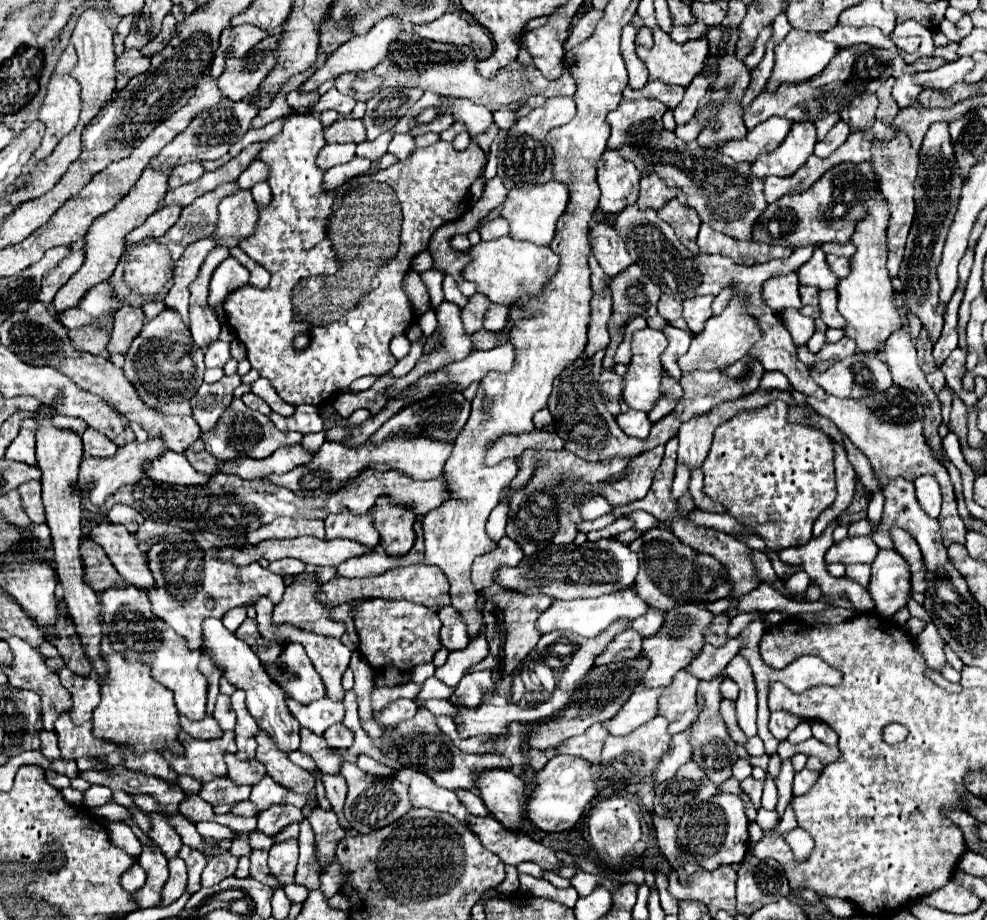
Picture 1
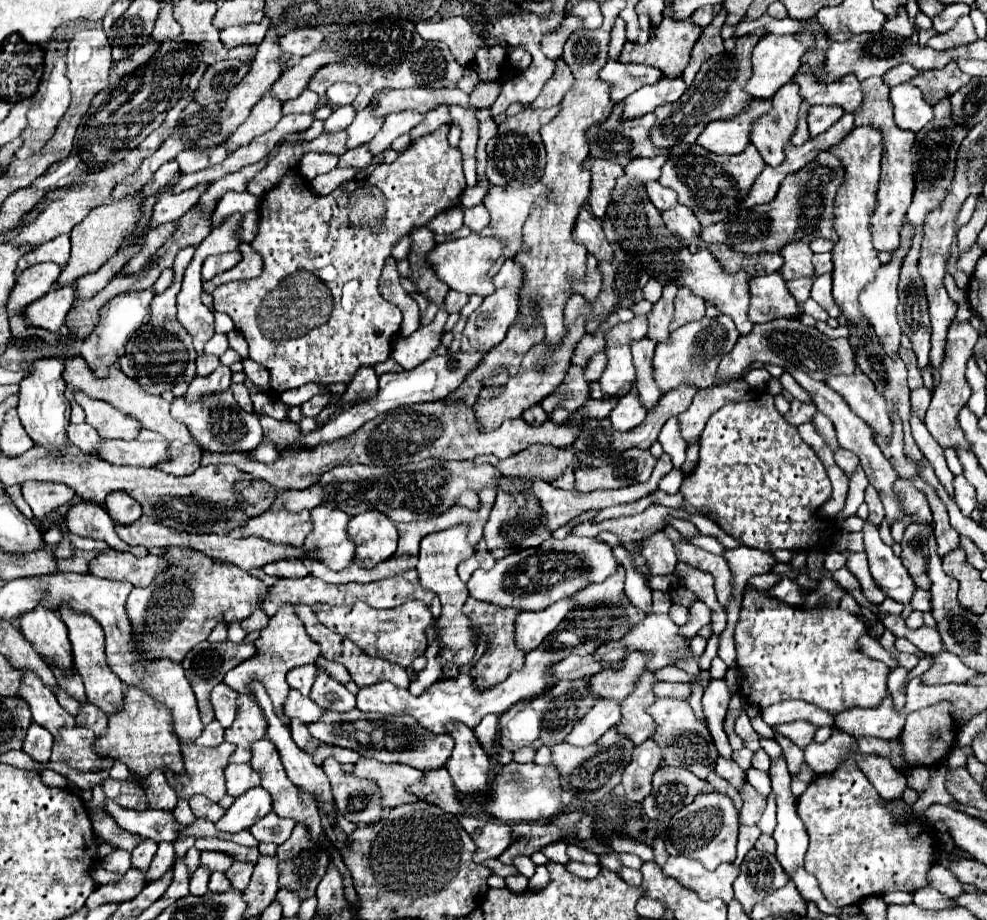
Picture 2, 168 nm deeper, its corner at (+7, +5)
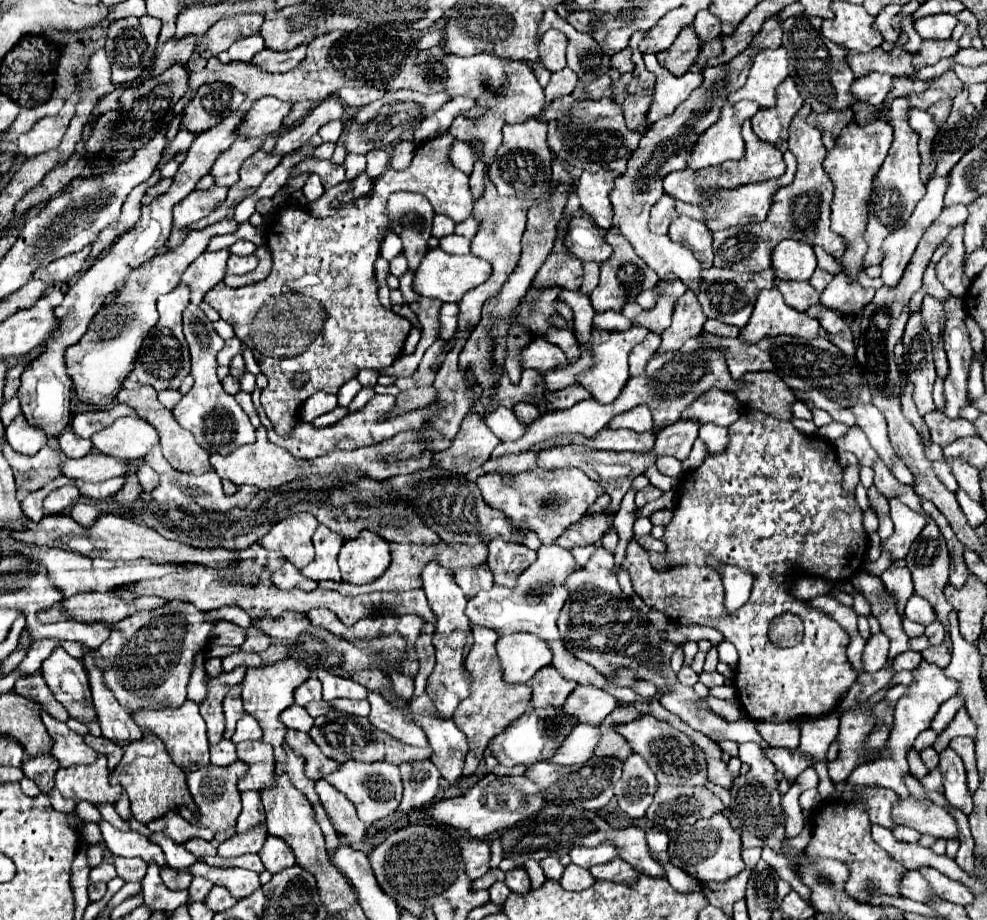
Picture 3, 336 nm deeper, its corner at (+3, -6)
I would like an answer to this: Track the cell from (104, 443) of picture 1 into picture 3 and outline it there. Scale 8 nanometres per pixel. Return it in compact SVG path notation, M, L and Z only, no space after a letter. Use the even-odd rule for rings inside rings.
M64 432L64 434L60 434L58 442L60 442L60 450L62 450L68 458L82 458L82 456L86 456L86 454L92 450L92 440L80 438L80 436L74 434L74 432Z

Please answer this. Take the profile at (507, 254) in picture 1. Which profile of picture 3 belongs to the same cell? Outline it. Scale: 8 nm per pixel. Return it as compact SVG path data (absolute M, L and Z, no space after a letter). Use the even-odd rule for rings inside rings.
M434 248L434 250L428 250L428 254L424 256L424 260L420 262L412 288L420 296L438 298L442 302L460 302L460 298L468 290L484 284L490 278L490 274L492 274L492 266L484 258L476 258L474 254L454 256L454 254L446 254L440 248Z

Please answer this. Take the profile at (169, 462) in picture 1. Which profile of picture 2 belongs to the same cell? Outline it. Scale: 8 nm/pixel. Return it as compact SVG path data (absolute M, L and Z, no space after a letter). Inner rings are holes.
M100 441L94 455L112 463L112 465L132 465L132 467L154 467L156 463L168 459L166 443L160 441Z

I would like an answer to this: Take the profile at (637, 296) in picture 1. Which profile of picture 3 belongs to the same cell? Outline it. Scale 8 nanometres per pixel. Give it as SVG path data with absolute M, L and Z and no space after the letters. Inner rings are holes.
M610 230L606 234L606 242L614 248L614 254L612 254L612 260L600 264L600 284L594 288L594 292L590 294L590 300L592 300L592 308L596 314L600 312L606 312L606 310L614 310L614 312L620 312L624 308L624 304L628 302L634 302L636 296L646 290L646 288L654 288L658 284L658 276L654 270L650 270L646 266L646 262L634 252L634 248L630 246L630 242L616 234L616 230Z

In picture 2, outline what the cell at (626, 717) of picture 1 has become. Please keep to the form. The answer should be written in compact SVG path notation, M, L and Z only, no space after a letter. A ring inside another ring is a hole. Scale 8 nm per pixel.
M598 699L596 705L588 711L588 715L584 715L580 721L574 723L574 729L564 741L574 747L586 747L598 741L618 721L620 721L620 703Z

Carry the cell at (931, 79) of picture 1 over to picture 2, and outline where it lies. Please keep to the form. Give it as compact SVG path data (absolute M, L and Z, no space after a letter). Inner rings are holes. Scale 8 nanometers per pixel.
M902 63L902 65L898 65L898 67L892 67L890 71L886 71L884 75L882 75L882 81L888 85L888 87L896 87L896 85L900 85L900 83L906 83L910 77L914 77L914 75L918 75L920 71L916 71L914 67L910 67L908 63Z

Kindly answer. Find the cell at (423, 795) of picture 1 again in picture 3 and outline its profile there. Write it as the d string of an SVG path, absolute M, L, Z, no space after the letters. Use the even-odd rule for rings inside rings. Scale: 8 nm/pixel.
M348 760L340 766L340 770L328 774L324 780L328 780L338 792L350 798L350 802L358 810L358 818L370 826L372 822L394 814L400 800L402 800L402 782L400 782L400 772L398 766L392 766L388 762L374 762L374 764L364 764L356 760Z

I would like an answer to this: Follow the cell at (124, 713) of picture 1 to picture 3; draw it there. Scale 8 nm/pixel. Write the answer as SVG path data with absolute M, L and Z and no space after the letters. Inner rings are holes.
M146 732L140 740L124 746L124 756L120 764L110 772L110 782L120 784L128 792L132 816L136 816L144 824L160 818L168 808L190 802L186 774L172 762L164 744L152 732Z

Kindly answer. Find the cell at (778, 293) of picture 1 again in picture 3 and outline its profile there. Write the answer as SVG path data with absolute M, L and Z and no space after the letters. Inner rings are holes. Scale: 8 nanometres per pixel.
M776 288L762 290L756 298L756 306L748 326L740 330L740 340L758 342L766 336L792 334L798 338L818 336L818 320L790 308Z

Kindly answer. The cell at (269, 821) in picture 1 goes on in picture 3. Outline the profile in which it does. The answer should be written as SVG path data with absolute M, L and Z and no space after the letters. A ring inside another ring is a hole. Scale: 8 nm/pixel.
M274 836L266 838L258 856L262 858L264 868L270 870L272 874L276 874L276 872L292 866L292 862L296 862L296 858L292 856L292 848L282 838L274 838Z

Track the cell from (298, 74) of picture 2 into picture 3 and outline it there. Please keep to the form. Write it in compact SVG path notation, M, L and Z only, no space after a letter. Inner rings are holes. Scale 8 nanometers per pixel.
M260 98L252 104L238 132L244 136L268 136L282 128L282 120L290 114L292 104L278 98Z

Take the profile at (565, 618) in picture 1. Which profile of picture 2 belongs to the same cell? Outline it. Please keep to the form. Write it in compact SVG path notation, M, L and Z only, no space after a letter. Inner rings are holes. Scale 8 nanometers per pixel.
M560 599L544 611L524 611L516 617L516 647L524 653L534 651L554 629L556 625L576 607L572 599Z

